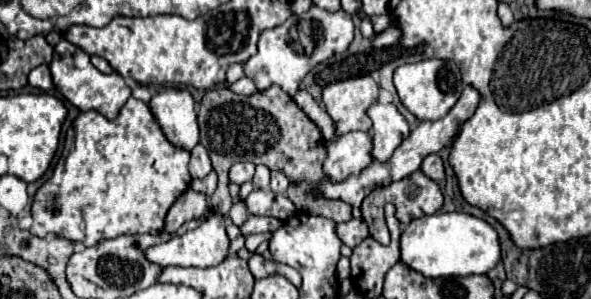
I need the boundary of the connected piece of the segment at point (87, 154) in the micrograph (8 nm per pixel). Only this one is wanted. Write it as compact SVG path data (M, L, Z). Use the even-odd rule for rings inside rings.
M130 98L114 120L104 118L96 110L82 112L70 128L52 176L34 194L34 224L30 232L38 238L60 236L70 242L82 242L84 246L96 246L100 240L118 238L122 234L160 234L168 208L188 190L192 182L188 162L190 152L168 142L150 112L150 106L142 100Z

